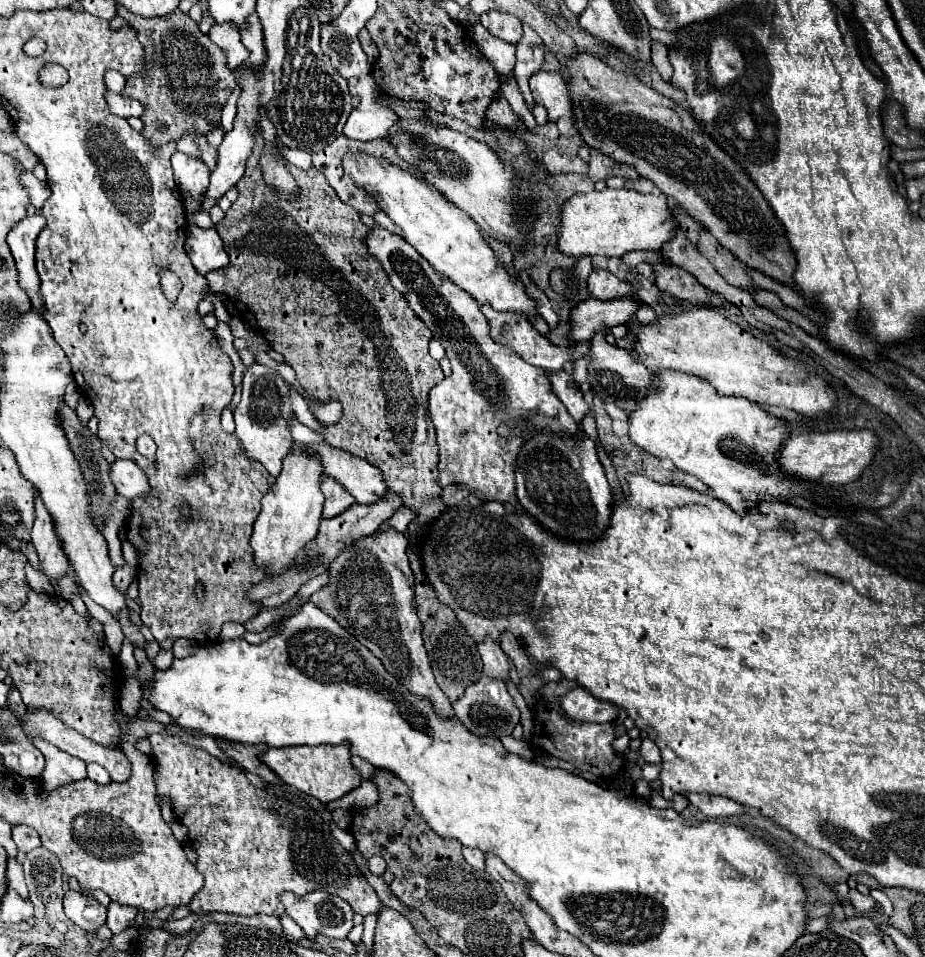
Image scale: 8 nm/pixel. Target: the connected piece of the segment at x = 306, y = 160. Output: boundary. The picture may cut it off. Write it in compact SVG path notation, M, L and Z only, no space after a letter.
M282 148L282 154L286 154L286 160L302 170L308 170L312 166L312 156L308 152L302 152L302 150L290 150L290 148Z

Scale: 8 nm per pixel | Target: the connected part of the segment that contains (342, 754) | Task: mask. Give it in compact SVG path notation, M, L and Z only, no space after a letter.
M342 742L338 746L288 746L288 748L270 748L260 756L266 766L270 766L290 788L296 788L320 802L332 802L360 786L360 772L352 766L350 744Z

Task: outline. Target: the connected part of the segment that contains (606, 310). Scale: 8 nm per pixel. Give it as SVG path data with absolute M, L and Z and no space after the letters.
M590 296L572 310L572 340L584 342L600 330L610 330L616 324L630 322L636 318L640 306L642 302L636 298L598 300Z

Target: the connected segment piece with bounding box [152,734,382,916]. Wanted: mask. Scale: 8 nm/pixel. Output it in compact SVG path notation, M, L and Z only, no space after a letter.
M154 734L152 748L158 796L170 796L174 800L172 808L176 812L176 818L182 818L186 814L184 826L188 828L192 846L198 852L196 868L204 876L202 890L196 892L188 904L190 912L230 912L246 916L266 912L280 916L284 914L284 910L278 902L278 894L286 890L298 896L308 894L310 890L326 890L346 900L352 906L352 910L362 916L380 912L382 902L376 890L366 882L366 878L362 878L362 872L354 864L352 856L340 846L340 842L332 836L328 824L314 810L298 808L284 798L276 798L264 792L262 788L256 788L238 768L220 762L202 748L188 746L178 736Z

